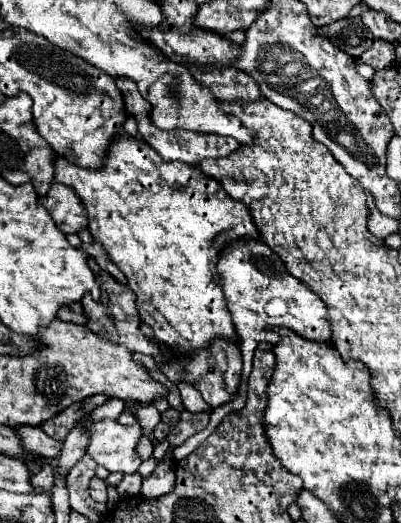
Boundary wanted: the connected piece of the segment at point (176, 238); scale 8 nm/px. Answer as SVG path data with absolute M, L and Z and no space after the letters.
M126 135L114 139L108 151L108 159L100 171L78 169L64 157L58 157L54 169L54 179L62 185L72 187L80 195L90 219L90 233L98 243L102 243L108 257L126 275L128 287L138 297L136 303L140 317L154 329L154 335L160 343L178 347L180 353L208 349L218 337L236 339L236 343L240 343L240 337L232 325L232 317L226 309L216 261L220 251L230 243L240 239L260 239L246 203L232 199L218 181L200 173L200 169L182 165L180 161L166 163L146 141Z

